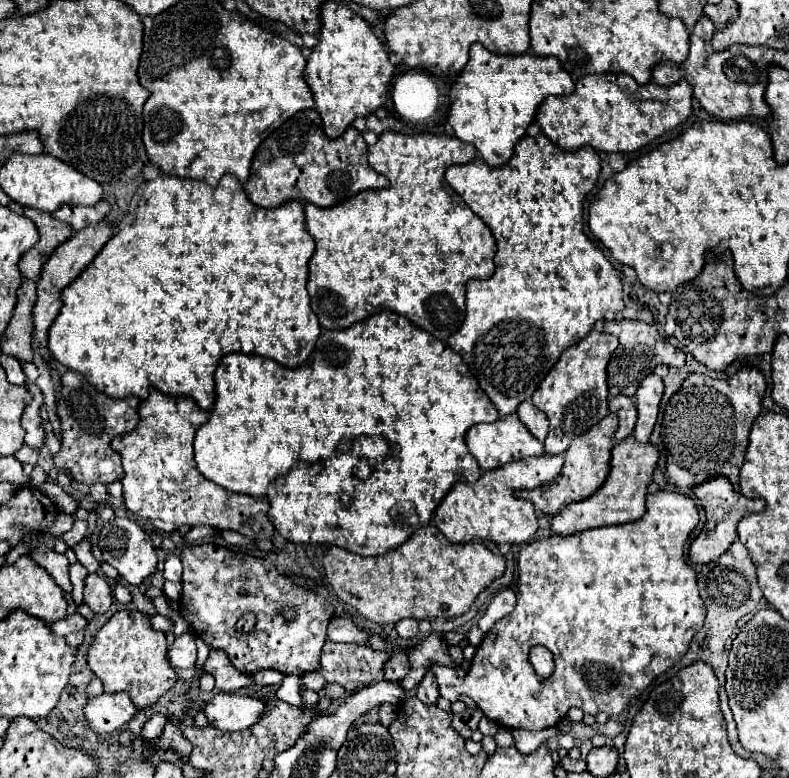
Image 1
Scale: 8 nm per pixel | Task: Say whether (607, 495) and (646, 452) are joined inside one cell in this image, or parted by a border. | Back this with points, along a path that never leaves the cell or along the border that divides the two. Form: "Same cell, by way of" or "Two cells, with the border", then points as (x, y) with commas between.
Same cell, by way of (632, 475)

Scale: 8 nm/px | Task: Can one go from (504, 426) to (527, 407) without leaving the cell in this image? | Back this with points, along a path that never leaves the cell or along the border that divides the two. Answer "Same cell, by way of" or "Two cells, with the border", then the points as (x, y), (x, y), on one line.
Two cells, with the border (516, 413), (518, 420), (525, 425), (531, 432), (531, 435), (544, 442)

